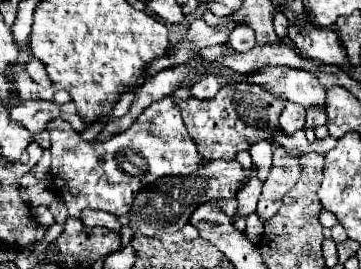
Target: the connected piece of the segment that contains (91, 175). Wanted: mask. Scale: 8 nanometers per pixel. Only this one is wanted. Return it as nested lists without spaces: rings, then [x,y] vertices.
[[[172,98],[152,102],[128,130],[102,142],[82,140],[80,132],[62,118],[50,120],[48,132],[52,140],[50,178],[66,204],[68,214],[74,218],[80,218],[86,208],[124,216],[132,210],[136,196],[152,182],[164,176],[188,176],[206,164],[186,132],[180,110],[172,104]]]

